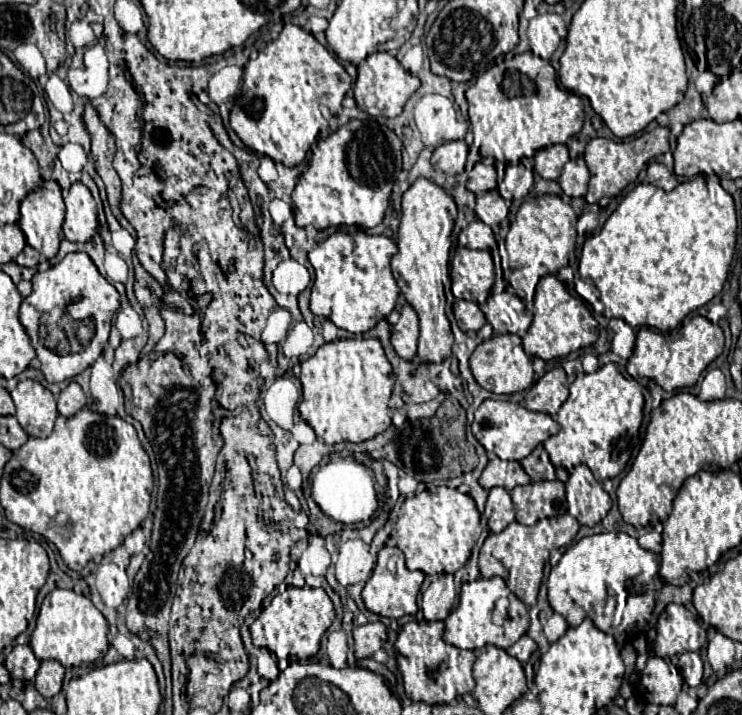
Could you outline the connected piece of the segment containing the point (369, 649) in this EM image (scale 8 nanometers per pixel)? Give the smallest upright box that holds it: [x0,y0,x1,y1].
[353,621,387,659]

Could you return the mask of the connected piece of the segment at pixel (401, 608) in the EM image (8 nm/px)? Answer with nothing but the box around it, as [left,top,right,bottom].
[363,545,425,619]

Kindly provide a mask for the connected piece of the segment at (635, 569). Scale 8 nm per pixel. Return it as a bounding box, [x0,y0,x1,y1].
[547,531,659,645]

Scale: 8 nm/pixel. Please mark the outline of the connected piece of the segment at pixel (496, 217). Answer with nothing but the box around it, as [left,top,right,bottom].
[475,189,509,225]

